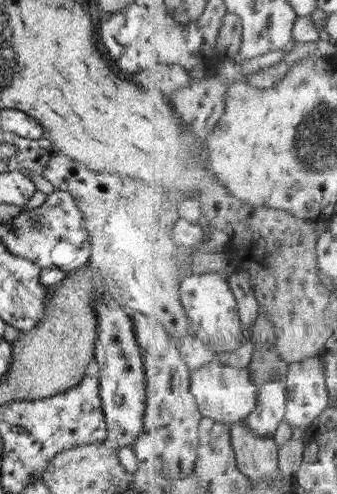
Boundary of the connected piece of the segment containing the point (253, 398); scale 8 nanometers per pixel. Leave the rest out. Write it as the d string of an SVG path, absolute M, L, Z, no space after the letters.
M218 359L191 372L191 393L203 417L212 417L227 425L246 420L255 407L260 405L259 386L250 382L248 373L248 368L223 366Z

